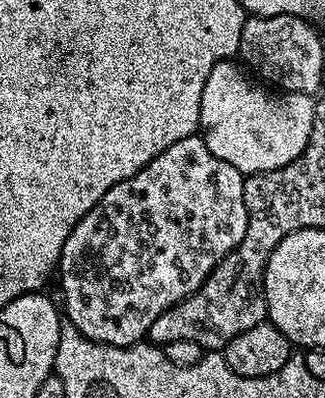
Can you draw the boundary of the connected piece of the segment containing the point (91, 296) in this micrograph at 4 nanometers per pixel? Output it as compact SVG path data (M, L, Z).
M201 135L179 139L179 143L171 143L167 151L151 159L151 163L147 163L147 167L139 170L134 177L123 179L123 183L115 183L115 187L111 187L111 191L107 191L107 195L103 195L103 199L99 199L99 203L95 203L95 207L91 207L91 211L83 215L83 219L73 228L71 235L67 235L63 243L59 274L61 273L61 293L65 296L63 313L68 324L76 327L87 339L104 345L136 345L144 342L151 323L155 323L155 319L159 319L163 311L167 311L172 305L178 305L184 297L190 297L191 294L196 293L203 282L209 278L214 267L243 239L249 222L249 212L243 195L244 186L243 174L235 167L231 167L231 163L223 163L223 159L211 155L204 136Z

